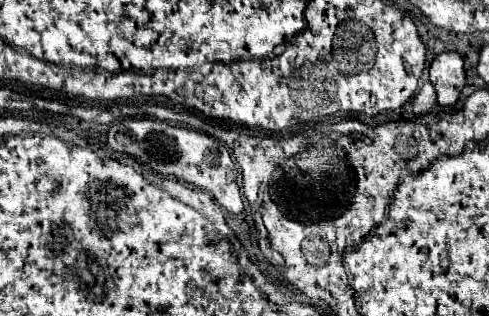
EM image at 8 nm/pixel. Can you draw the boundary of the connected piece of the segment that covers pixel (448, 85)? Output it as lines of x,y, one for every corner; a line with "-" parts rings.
456,52
438,54
430,66
430,82
436,90
436,102
440,106
454,106
466,84
462,58

